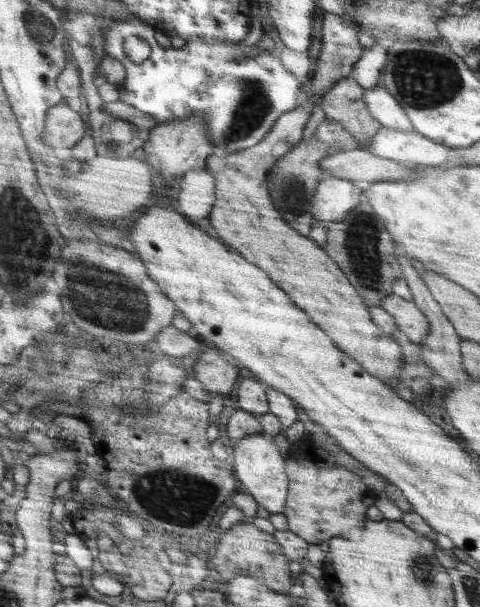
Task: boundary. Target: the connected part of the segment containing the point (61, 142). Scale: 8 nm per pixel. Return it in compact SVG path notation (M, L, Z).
M61 102L47 112L42 141L51 147L71 148L85 136L85 124L79 112Z

